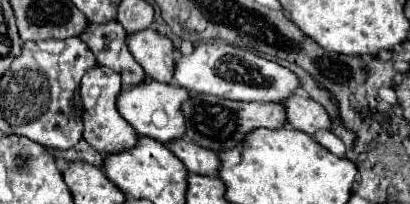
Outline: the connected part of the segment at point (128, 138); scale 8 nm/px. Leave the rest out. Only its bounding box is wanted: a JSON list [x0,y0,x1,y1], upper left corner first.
[79,66,137,154]

